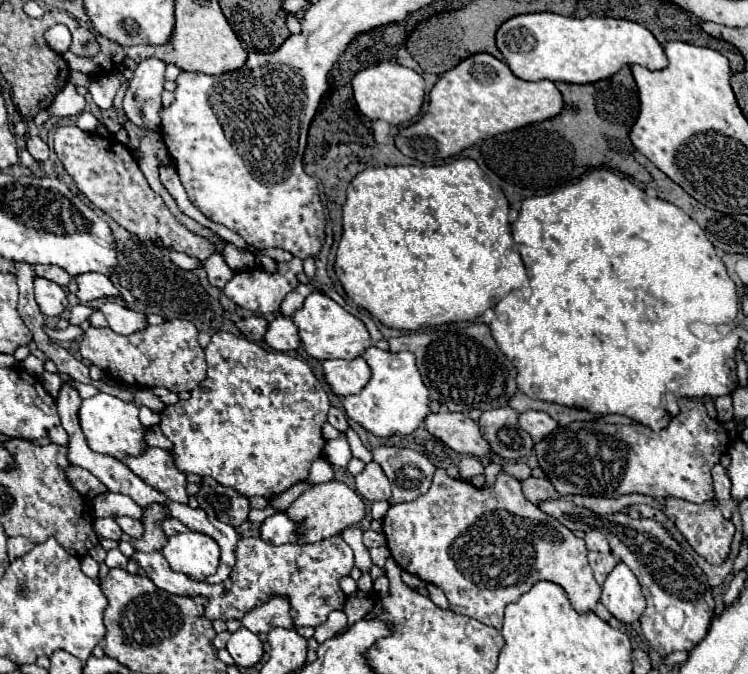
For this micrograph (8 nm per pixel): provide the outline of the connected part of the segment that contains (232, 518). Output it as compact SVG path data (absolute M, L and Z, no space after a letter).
M201 485L197 493L197 501L207 515L233 527L239 527L243 521L247 521L247 515L251 511L249 499L225 485L217 485L217 487Z

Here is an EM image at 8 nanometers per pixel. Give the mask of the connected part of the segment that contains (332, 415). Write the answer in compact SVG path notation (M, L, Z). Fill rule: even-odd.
M331 407L331 409L329 409L329 417L327 417L327 421L329 421L337 431L341 431L341 433L345 433L347 427L349 427L345 413L343 413L341 409L337 409L337 407Z

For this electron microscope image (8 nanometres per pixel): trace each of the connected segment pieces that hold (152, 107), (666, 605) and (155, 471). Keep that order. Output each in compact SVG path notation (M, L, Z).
M145 59L137 65L129 79L123 99L123 111L137 127L159 131L159 107L165 83L165 63L159 59Z
M567 499L543 501L539 509L555 517L571 531L599 531L607 537L613 555L619 557L641 583L641 591L647 599L647 609L641 615L641 629L645 639L661 657L675 651L689 651L703 639L703 635L707 635L715 615L707 575L695 563L693 555L683 549L681 543L663 527L663 523L641 517L633 519L627 513L597 515Z
M153 447L151 451L147 451L147 455L123 459L123 463L135 475L139 475L147 485L165 493L169 499L175 499L179 503L189 501L189 497L185 493L187 477L183 471L179 471L175 467L175 459L173 459L171 451Z

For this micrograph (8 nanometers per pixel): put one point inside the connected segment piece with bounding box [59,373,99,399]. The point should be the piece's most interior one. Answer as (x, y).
(84, 391)

